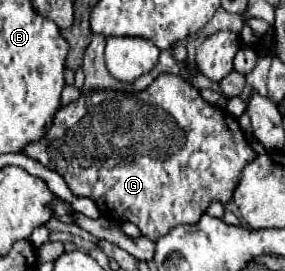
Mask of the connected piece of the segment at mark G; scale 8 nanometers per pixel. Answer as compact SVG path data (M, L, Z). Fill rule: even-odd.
M160 74L146 90L136 94L112 90L84 92L76 102L60 106L46 136L34 144L26 144L22 154L58 172L76 196L94 200L104 218L132 222L140 228L142 236L150 240L158 240L178 224L196 224L198 216L202 216L212 202L228 204L244 166L258 156L236 118L232 124L230 114L208 104L190 82L172 74ZM196 150L210 156L208 168L190 168L188 160Z

